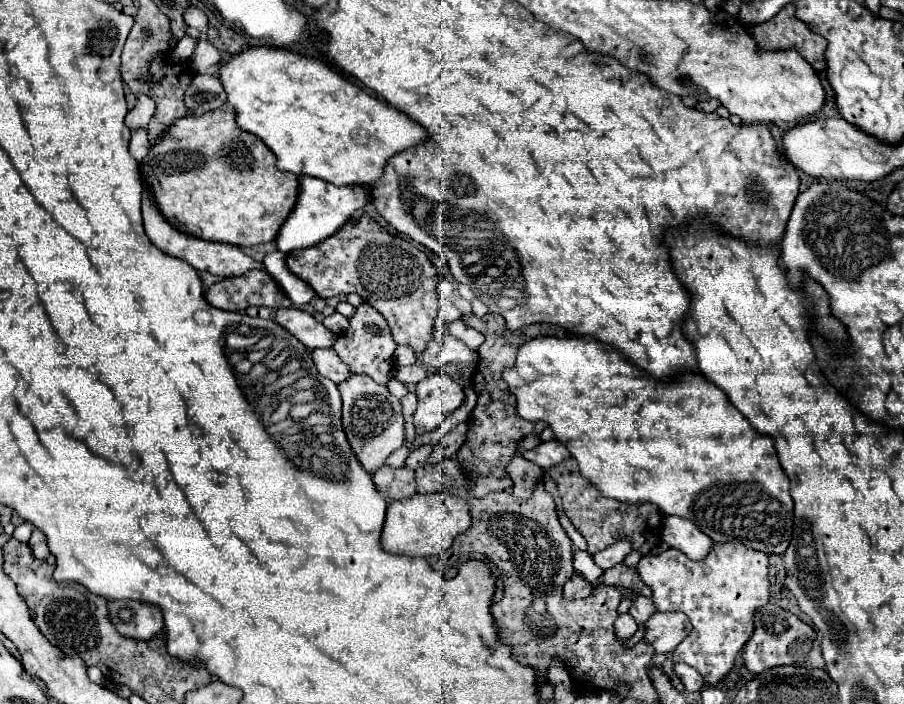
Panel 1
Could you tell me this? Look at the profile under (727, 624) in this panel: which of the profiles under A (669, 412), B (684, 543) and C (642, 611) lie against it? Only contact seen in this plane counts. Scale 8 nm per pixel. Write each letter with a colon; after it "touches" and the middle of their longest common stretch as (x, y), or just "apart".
A: touches (743, 544)
B: touches (688, 556)
C: touches (654, 603)

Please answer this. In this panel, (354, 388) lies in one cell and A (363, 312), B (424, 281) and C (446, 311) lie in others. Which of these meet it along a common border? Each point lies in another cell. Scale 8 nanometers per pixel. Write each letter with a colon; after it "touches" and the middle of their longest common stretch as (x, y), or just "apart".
A: touches (371, 378)
B: apart
C: apart

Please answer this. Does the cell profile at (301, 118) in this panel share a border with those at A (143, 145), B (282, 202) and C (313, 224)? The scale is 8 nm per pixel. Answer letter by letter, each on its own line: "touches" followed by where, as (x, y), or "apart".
A: apart
B: touches (262, 141)
C: touches (332, 182)

